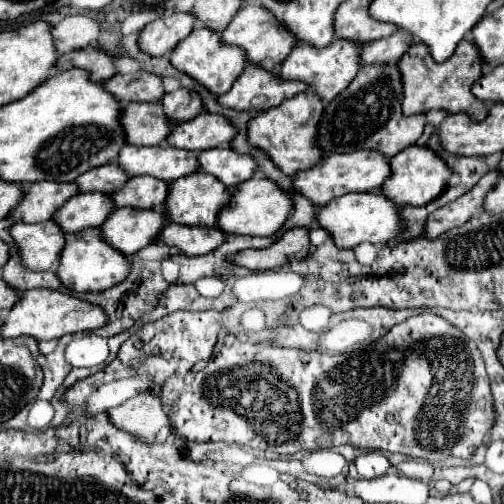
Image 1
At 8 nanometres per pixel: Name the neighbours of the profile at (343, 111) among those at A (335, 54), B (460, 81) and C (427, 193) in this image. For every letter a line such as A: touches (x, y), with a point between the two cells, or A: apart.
A: touches (344, 87)
B: touches (402, 95)
C: touches (401, 150)

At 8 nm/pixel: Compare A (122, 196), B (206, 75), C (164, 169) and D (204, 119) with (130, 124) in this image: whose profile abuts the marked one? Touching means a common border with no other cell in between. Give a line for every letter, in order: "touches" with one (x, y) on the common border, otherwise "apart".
A: apart
B: apart
C: touches (144, 145)
D: touches (169, 133)

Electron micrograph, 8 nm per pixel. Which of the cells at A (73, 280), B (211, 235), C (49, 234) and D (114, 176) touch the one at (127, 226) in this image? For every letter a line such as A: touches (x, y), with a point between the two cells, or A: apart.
A: touches (110, 243)
B: touches (159, 232)
C: apart
D: apart

